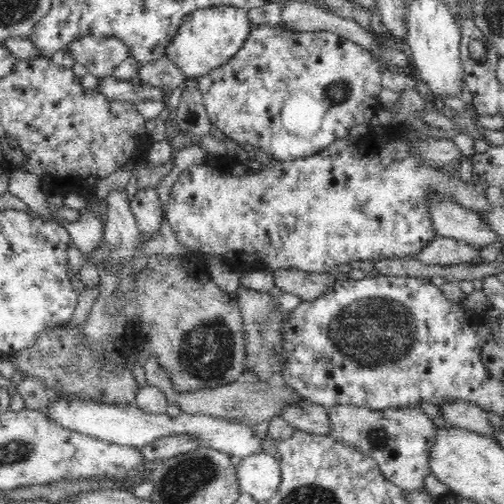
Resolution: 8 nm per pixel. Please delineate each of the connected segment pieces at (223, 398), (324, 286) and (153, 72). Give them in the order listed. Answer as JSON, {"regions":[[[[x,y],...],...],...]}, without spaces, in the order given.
{"regions":[[[[154,357],[143,366],[143,370],[147,380],[146,385],[155,386],[157,389],[160,389],[164,393],[168,405],[175,404],[179,408],[180,413],[190,415],[204,415],[214,419],[226,419],[228,412],[238,407],[244,411],[246,420],[251,421],[252,424],[260,424],[270,421],[272,416],[278,416],[284,404],[298,402],[298,400],[302,399],[294,389],[286,385],[274,387],[265,380],[249,381],[239,379],[218,387],[192,390],[192,392],[180,392],[173,386],[173,381],[169,377],[168,371],[160,367],[158,361],[154,361]]],[[[276,268],[270,271],[274,279],[274,286],[283,293],[298,296],[301,300],[314,300],[322,296],[335,279],[339,279],[337,273],[304,272],[297,268]]],[[[166,55],[154,62],[143,64],[140,68],[138,68],[138,75],[142,82],[151,84],[152,86],[162,90],[162,103],[164,103],[164,107],[166,100],[168,100],[168,97],[172,94],[172,90],[181,86],[181,84],[188,79],[180,68],[178,68],[178,65],[175,65]]]]}

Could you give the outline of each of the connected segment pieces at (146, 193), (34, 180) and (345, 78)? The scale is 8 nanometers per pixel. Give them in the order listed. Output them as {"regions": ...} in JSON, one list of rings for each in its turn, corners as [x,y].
{"regions":[[[[155,188],[138,189],[138,193],[129,200],[131,214],[140,231],[153,238],[162,222],[162,206]]],[[[13,167],[7,191],[26,203],[32,211],[49,220],[50,205],[46,203],[46,194],[42,191],[41,184],[37,174],[24,171],[21,167]]],[[[282,24],[276,25],[275,27],[264,25],[261,27],[253,27],[244,46],[228,62],[222,64],[222,66],[214,68],[214,70],[211,70],[204,76],[197,77],[197,83],[199,91],[202,93],[203,105],[210,122],[220,132],[232,138],[239,145],[250,145],[259,148],[262,152],[268,153],[270,158],[285,161],[319,153],[322,149],[328,147],[329,144],[340,139],[346,139],[350,128],[354,128],[358,124],[372,125],[376,113],[383,109],[378,99],[378,94],[380,94],[381,90],[380,77],[383,72],[383,67],[381,62],[374,59],[372,52],[347,38],[341,37],[335,32],[328,30],[296,32],[284,28]]]]}

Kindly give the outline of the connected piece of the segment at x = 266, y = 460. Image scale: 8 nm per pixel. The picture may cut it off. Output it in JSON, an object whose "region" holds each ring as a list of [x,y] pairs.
{"region":[[[264,452],[242,459],[236,468],[240,492],[252,496],[257,503],[270,500],[280,484],[278,460]]]}

